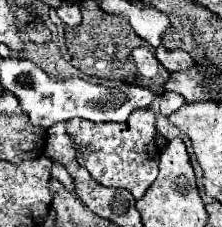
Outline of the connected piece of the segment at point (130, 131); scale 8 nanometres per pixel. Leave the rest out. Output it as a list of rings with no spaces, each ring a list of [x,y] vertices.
[[[136,109],[124,123],[94,123],[86,119],[70,119],[68,135],[76,141],[78,163],[86,167],[98,183],[116,189],[128,189],[134,199],[140,199],[158,177],[160,151],[152,141],[156,133],[154,123],[156,117],[150,109]]]

